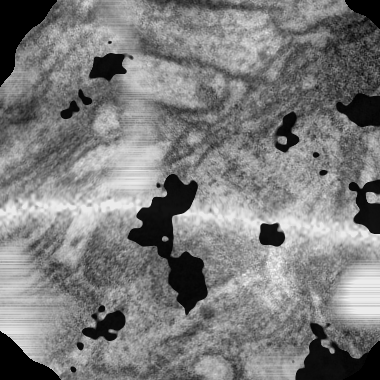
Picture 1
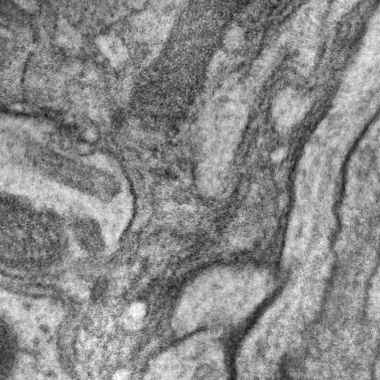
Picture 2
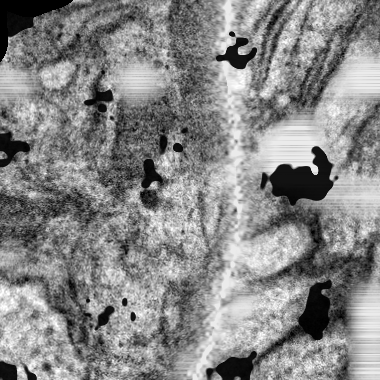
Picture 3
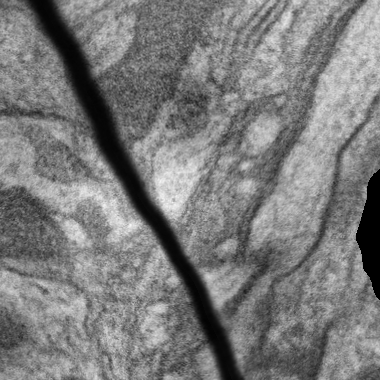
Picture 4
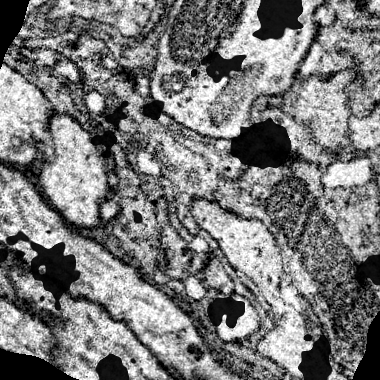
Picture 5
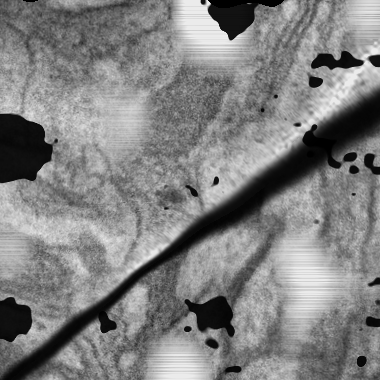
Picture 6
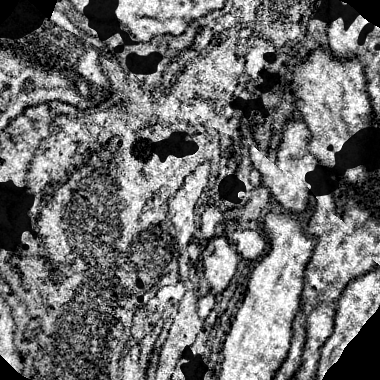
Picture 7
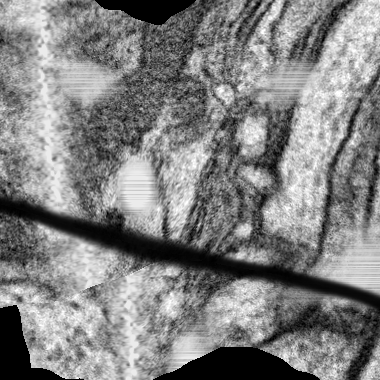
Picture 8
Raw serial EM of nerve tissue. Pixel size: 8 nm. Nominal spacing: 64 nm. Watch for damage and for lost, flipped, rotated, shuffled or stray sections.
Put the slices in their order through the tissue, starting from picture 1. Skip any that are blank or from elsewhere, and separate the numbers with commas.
1, 3, 7, 8, 4, 6, 2, 5

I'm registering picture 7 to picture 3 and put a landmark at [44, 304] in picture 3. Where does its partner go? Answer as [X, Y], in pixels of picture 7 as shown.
[156, 27]

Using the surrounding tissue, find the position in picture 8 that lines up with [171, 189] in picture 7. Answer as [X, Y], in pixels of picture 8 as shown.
[163, 199]

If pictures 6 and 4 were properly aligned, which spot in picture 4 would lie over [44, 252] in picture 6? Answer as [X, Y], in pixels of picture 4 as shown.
[47, 216]

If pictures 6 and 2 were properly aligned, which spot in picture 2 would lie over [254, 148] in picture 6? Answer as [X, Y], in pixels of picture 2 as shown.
[240, 111]

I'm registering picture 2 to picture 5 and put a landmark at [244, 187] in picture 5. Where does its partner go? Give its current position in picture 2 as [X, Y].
[169, 144]

